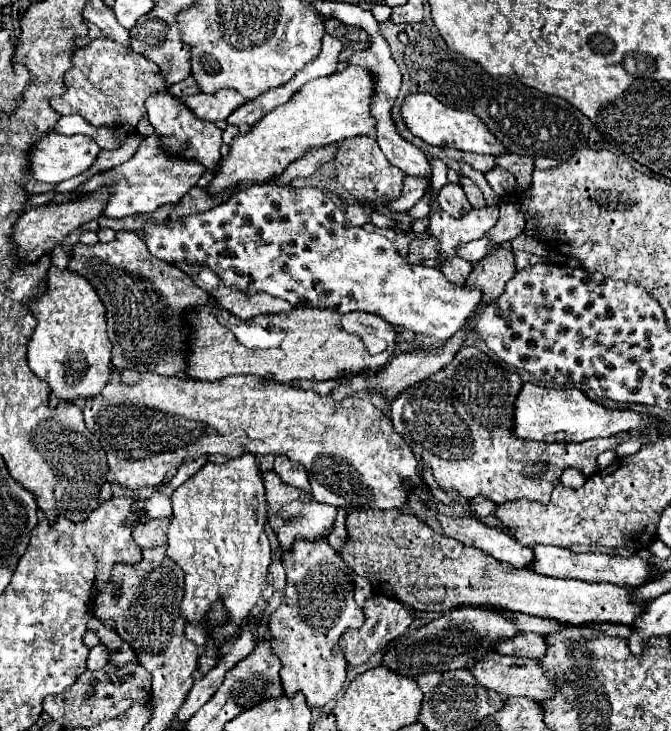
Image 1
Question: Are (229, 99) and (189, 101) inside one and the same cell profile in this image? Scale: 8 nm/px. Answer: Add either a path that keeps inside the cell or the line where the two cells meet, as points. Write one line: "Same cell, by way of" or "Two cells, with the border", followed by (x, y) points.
Same cell, by way of (209, 100)

